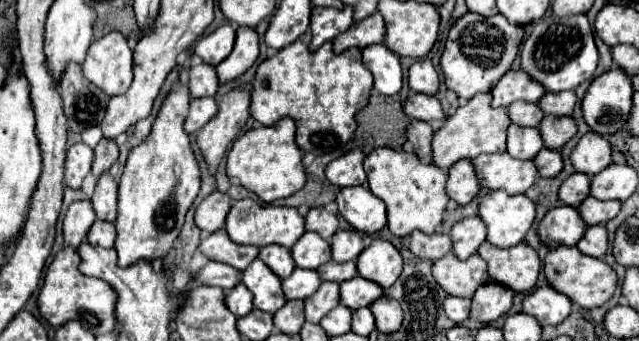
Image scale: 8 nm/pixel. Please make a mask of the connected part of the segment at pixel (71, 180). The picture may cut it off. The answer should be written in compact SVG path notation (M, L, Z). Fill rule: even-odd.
M75 143L67 149L65 159L65 185L71 189L79 189L87 173L91 171L93 149L85 143Z

